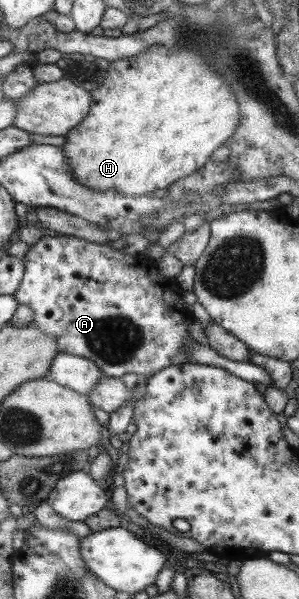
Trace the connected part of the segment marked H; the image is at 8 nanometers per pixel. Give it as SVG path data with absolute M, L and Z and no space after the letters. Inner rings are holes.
M159 44L150 45L139 56L109 62L106 68L105 79L101 81L99 87L93 89L91 97L92 103L87 113L88 115L76 128L73 128L71 132L63 136L65 141L60 148L64 152L66 167L72 173L72 178L79 185L84 185L89 190L95 190L95 192L111 190L117 192L117 194L130 197L150 196L153 195L153 191L156 189L167 190L177 180L184 179L185 176L191 175L191 173L204 167L204 164L210 159L211 152L221 146L223 142L227 141L236 132L240 117L237 99L233 97L233 93L229 93L229 89L223 85L223 80L217 77L217 73L213 73L209 69L207 59L199 54L198 47L196 49L182 49L182 47L167 49Z

